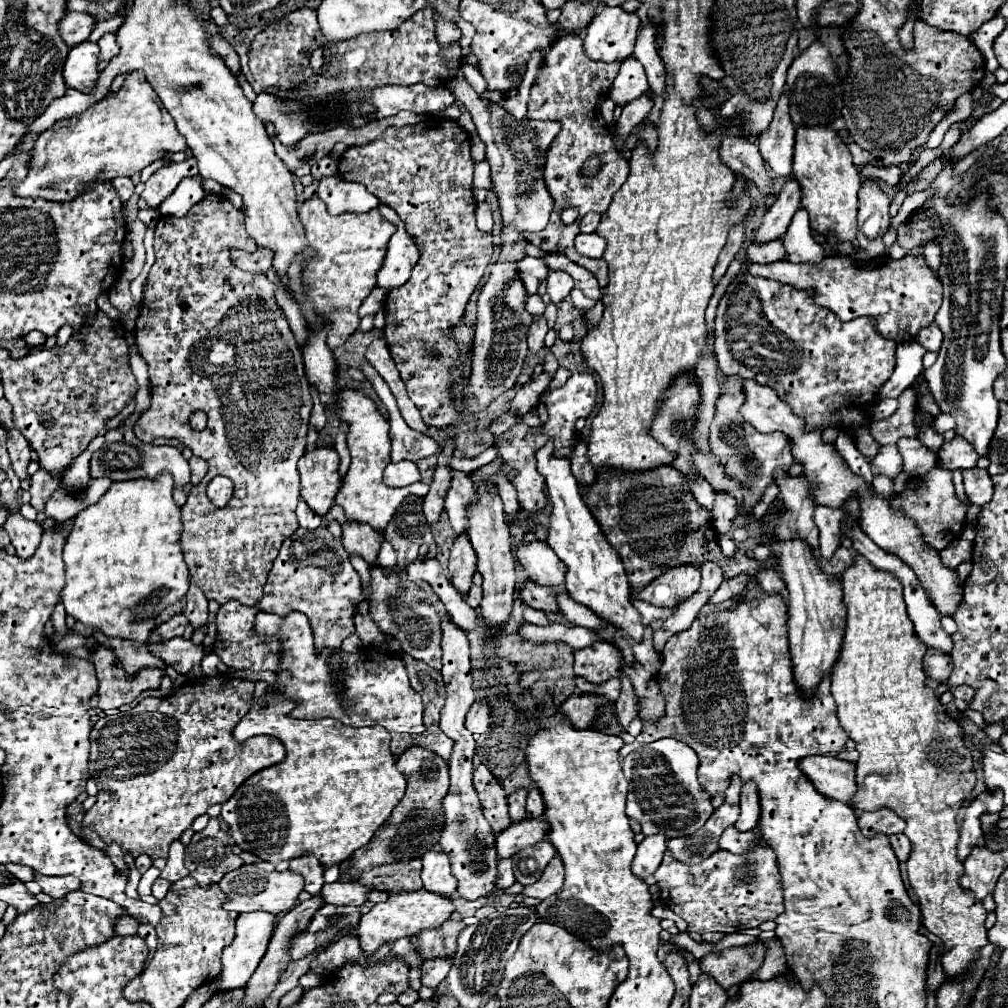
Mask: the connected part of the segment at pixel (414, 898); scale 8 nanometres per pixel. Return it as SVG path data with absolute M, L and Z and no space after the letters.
M426 889L410 893L394 893L388 897L388 901L376 903L368 913L362 915L360 925L356 929L356 935L360 939L360 949L364 951L364 955L372 955L378 951L382 943L394 943L400 937L412 937L422 929L436 929L450 917L452 911L454 905L450 899L438 893L430 893Z

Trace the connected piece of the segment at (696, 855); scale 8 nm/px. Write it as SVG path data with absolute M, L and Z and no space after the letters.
M722 803L698 833L694 833L690 837L670 839L668 849L680 863L694 865L694 863L704 861L718 849L718 839L720 839L722 831L728 825L736 823L738 813L740 813L740 805Z

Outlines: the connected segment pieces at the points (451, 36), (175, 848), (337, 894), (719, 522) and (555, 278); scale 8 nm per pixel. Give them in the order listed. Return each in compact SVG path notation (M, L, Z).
M438 21L438 25L436 25L436 37L438 37L440 45L452 45L452 43L460 41L462 31L452 21Z
M174 841L174 843L170 845L168 863L166 863L166 867L162 869L160 877L166 879L166 881L170 881L170 883L174 883L174 881L178 881L178 879L182 879L182 877L188 877L188 869L186 869L186 865L184 865L184 845L182 845L180 841Z
M330 883L322 887L322 895L326 903L334 905L364 905L368 901L368 893L372 889L358 883Z
M716 493L716 503L712 509L712 523L720 535L728 533L736 515L738 515L738 507L736 507L734 497L728 493Z
M550 271L548 277L548 295L554 305L564 301L572 291L572 277L564 271Z

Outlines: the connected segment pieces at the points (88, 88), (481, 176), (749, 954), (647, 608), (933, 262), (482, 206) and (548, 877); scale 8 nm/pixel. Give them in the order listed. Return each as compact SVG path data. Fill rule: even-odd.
M84 41L70 49L64 65L64 81L84 93L92 93L94 81L98 79L98 45Z
M486 161L476 163L476 169L474 169L474 187L478 187L478 189L492 189L490 165Z
M762 941L750 947L732 947L720 953L708 953L704 959L700 959L700 969L702 973L714 977L724 989L744 983L750 973L760 969L766 955Z
M635 600L633 605L640 611L644 626L648 626L652 619L666 619L674 613L674 609L658 609L658 607L642 600Z
M924 245L922 247L922 253L924 253L924 259L928 261L928 265L930 265L930 269L934 269L934 271L938 271L938 267L942 265L942 249L940 249L940 245Z
M478 203L476 207L476 219L478 219L478 229L484 233L492 231L492 211L488 203Z
M556 855L554 861L550 861L550 865L544 869L542 877L536 883L522 889L522 895L536 897L542 901L542 899L550 897L552 893L558 893L562 889L562 883L564 883L564 865L562 865L560 857Z

